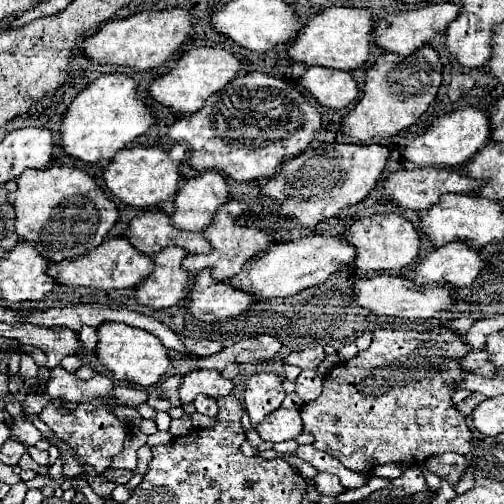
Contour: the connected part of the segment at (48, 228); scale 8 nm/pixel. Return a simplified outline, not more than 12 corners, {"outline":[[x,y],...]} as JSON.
{"outline":[[70,166],[26,170],[16,232],[52,262],[104,242],[120,210]]}

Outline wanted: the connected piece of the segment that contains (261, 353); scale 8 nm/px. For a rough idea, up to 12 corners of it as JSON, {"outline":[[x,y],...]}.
{"outline":[[274,336],[240,340],[200,368],[222,372],[228,362],[258,364],[270,360],[282,344]]}

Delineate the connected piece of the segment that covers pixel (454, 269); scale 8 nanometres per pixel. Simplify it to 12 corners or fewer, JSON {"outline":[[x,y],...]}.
{"outline":[[452,242],[424,256],[420,286],[472,284],[484,270],[480,250]]}

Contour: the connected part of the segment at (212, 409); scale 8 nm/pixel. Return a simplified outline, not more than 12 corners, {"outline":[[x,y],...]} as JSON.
{"outline":[[198,396],[196,412],[206,416],[218,414],[216,400]]}

